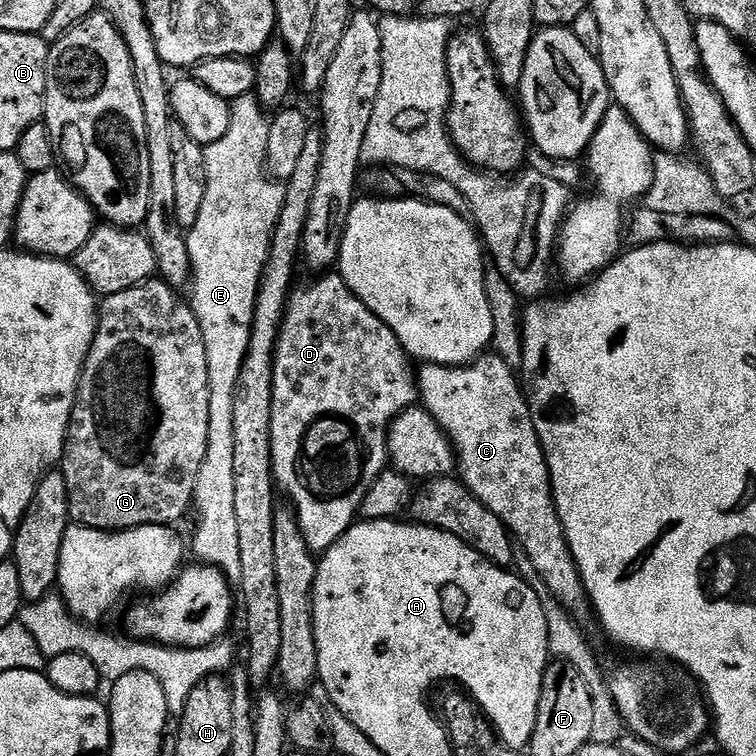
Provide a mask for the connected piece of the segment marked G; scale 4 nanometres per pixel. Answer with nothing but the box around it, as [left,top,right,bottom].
[62,278,210,532]

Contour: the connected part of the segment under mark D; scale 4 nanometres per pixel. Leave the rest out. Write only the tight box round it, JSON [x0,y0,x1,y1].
[268,274,418,554]

